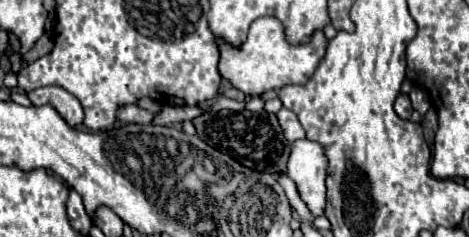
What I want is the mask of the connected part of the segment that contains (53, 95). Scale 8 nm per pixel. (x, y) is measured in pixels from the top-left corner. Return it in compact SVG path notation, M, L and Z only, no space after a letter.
M42 86L36 88L32 92L28 92L28 98L34 106L44 106L50 104L54 106L54 110L74 128L80 126L84 120L84 112L82 106L78 102L78 98L74 98L72 94L68 94L64 88L60 86Z

